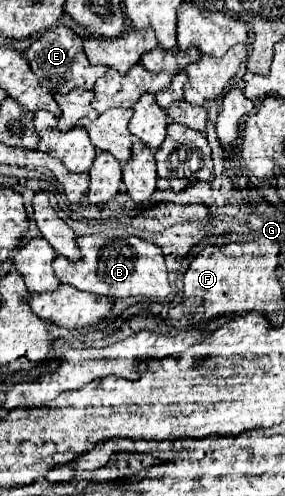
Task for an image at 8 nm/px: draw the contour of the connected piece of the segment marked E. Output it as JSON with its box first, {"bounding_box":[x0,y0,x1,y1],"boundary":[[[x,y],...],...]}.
{"bounding_box":[26,25,106,95],"boundary":[[[58,25],[56,29],[48,29],[40,39],[36,39],[28,51],[26,51],[30,69],[36,73],[40,83],[48,87],[50,93],[62,93],[66,95],[68,91],[76,87],[92,89],[96,79],[100,79],[106,73],[104,65],[92,65],[82,49],[82,37],[78,37],[72,29],[66,25]]]}

